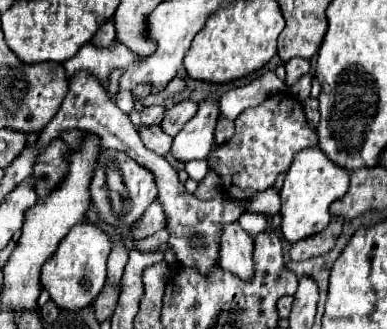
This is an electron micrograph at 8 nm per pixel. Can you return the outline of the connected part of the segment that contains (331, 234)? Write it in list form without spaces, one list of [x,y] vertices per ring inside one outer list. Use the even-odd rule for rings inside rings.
[[[331,217],[331,223],[329,223],[327,229],[323,229],[321,233],[315,233],[311,237],[305,237],[305,239],[297,241],[295,245],[291,245],[289,257],[293,261],[303,261],[303,259],[327,253],[329,249],[333,249],[335,241],[341,233],[341,227],[343,227],[343,219],[341,217]]]

